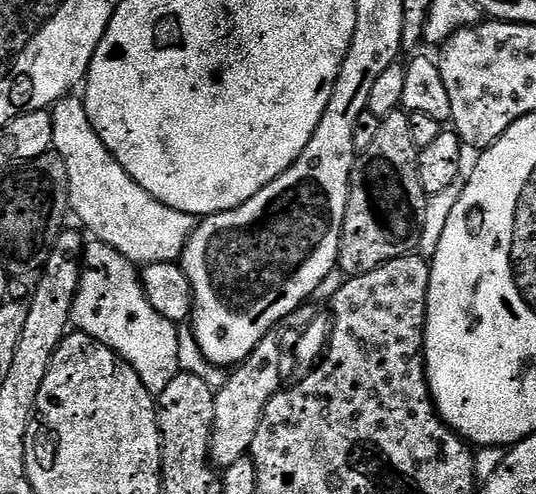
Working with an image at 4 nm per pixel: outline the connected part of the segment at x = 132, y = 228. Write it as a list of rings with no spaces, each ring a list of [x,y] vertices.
[[[75,93],[68,94],[50,108],[53,121],[51,145],[54,154],[65,161],[69,173],[69,197],[67,202],[94,238],[121,253],[122,257],[136,265],[149,263],[173,263],[183,258],[183,251],[197,226],[196,216],[186,215],[169,209],[157,201],[105,149],[101,137],[89,121],[82,98]]]

